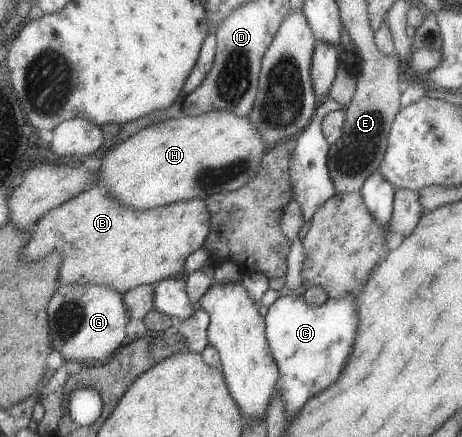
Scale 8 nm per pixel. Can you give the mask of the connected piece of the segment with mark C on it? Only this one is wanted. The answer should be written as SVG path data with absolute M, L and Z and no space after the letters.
M287 292L267 307L265 336L278 370L276 388L285 404L286 418L293 418L313 394L325 390L341 374L357 332L355 295L347 294L312 307L301 295Z

